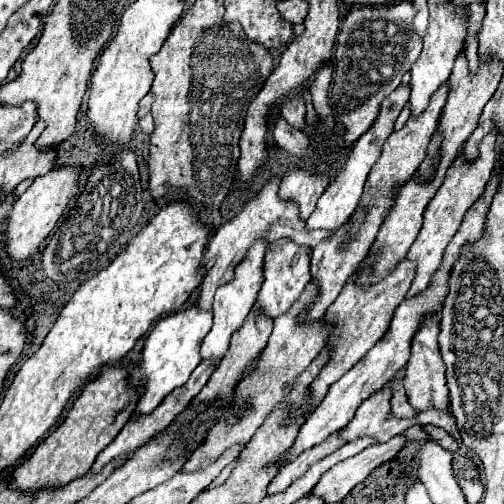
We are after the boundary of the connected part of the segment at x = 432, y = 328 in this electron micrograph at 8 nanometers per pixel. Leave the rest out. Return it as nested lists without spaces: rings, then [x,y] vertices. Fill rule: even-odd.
[[[430,317],[426,325],[414,335],[412,339],[412,353],[410,361],[406,365],[406,395],[408,401],[414,409],[428,409],[428,407],[440,407],[446,409],[450,405],[448,401],[448,385],[446,385],[446,375],[444,375],[444,361],[440,357],[440,347],[438,347],[438,319]]]

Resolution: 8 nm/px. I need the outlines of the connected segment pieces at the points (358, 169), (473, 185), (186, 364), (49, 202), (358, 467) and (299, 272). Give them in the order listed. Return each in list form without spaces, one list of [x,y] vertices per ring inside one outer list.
[[[398,85],[392,95],[388,95],[382,103],[380,103],[380,113],[376,117],[376,121],[372,123],[372,127],[352,145],[352,153],[346,159],[346,163],[342,165],[340,173],[336,175],[336,179],[328,185],[328,189],[324,191],[324,195],[318,199],[318,205],[314,209],[314,213],[308,217],[306,227],[308,229],[328,229],[332,231],[334,227],[344,225],[344,221],[348,221],[348,215],[354,213],[354,207],[358,207],[364,183],[368,179],[368,171],[372,169],[372,163],[376,163],[376,157],[380,157],[382,145],[388,139],[388,135],[394,131],[394,121],[400,115],[402,107],[406,105],[406,99],[410,95],[410,87],[408,85]]]
[[[490,131],[478,145],[478,155],[470,161],[464,159],[464,145],[460,145],[456,159],[452,161],[452,165],[446,171],[444,183],[438,189],[438,193],[434,195],[434,199],[428,203],[426,211],[424,211],[424,225],[420,229],[420,235],[416,237],[416,241],[412,243],[408,255],[412,255],[412,259],[416,259],[416,279],[408,291],[406,297],[412,297],[420,291],[424,291],[432,279],[432,275],[436,273],[436,267],[440,267],[440,259],[444,257],[444,251],[452,239],[452,235],[456,235],[464,213],[468,211],[468,207],[480,197],[480,191],[484,191],[484,183],[486,179],[492,175],[494,165],[496,165],[496,131]]]
[[[198,303],[190,305],[184,311],[166,315],[156,323],[156,327],[150,331],[150,335],[146,339],[142,361],[132,375],[134,385],[146,385],[146,393],[140,397],[136,411],[150,413],[152,409],[156,409],[162,403],[162,399],[172,389],[182,387],[188,381],[188,377],[192,375],[196,365],[202,361],[200,345],[210,329],[212,329],[212,311],[202,309]]]
[[[74,165],[54,167],[50,173],[36,177],[34,183],[26,189],[26,193],[14,203],[8,223],[8,255],[12,261],[28,261],[32,253],[38,251],[40,243],[48,237],[48,233],[56,227],[64,209],[78,193],[78,177],[80,171]]]
[[[396,435],[386,443],[374,443],[354,457],[328,469],[320,483],[312,489],[312,495],[324,497],[324,501],[342,501],[358,483],[362,483],[376,467],[392,461],[396,453],[408,443],[404,435]]]
[[[278,239],[266,251],[266,265],[264,265],[264,285],[260,289],[256,305],[264,309],[266,315],[272,319],[280,317],[288,307],[298,299],[304,287],[310,283],[310,247],[296,245],[292,239]]]

